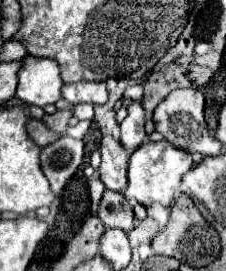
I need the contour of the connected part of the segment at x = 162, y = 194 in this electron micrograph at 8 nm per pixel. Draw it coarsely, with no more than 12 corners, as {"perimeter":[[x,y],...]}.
{"perimeter":[[167,140],[129,158],[127,196],[171,206],[193,158]]}

